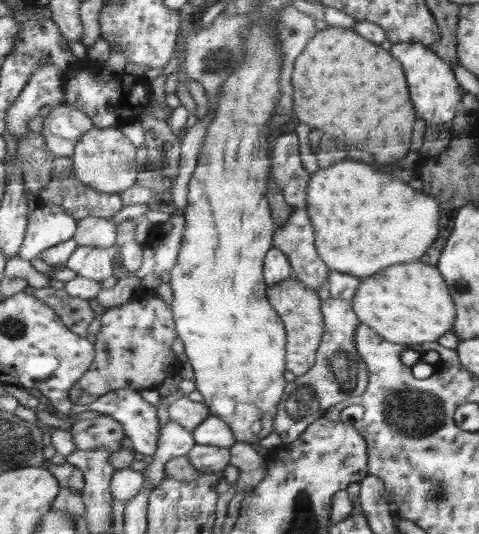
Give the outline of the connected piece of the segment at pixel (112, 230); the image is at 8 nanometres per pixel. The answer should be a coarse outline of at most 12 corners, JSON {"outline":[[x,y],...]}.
{"outline":[[105,217],[79,221],[79,246],[116,246],[119,224]]}

